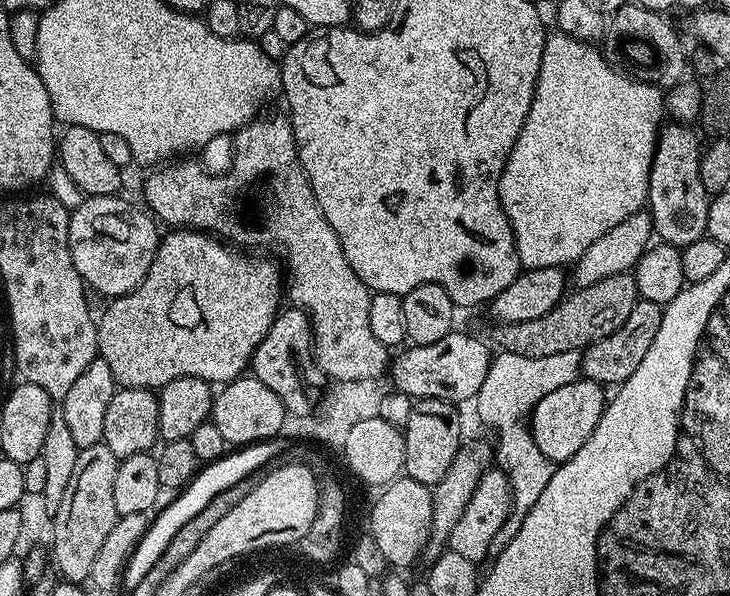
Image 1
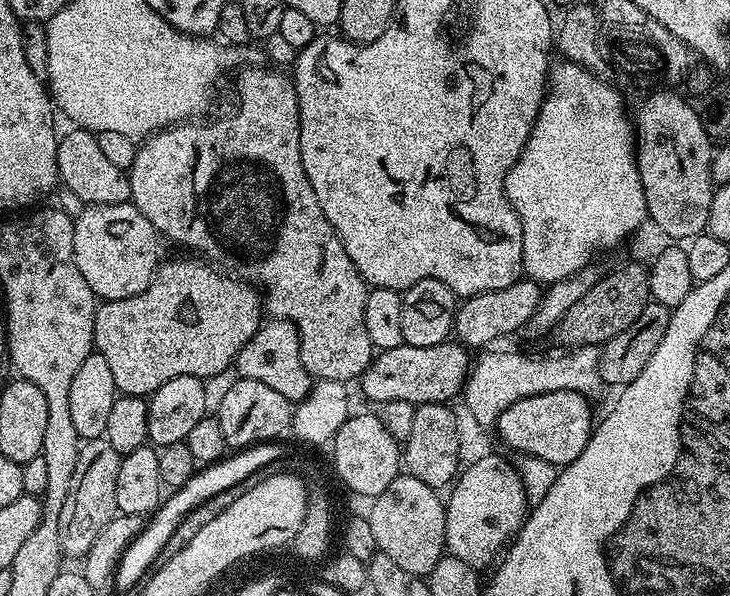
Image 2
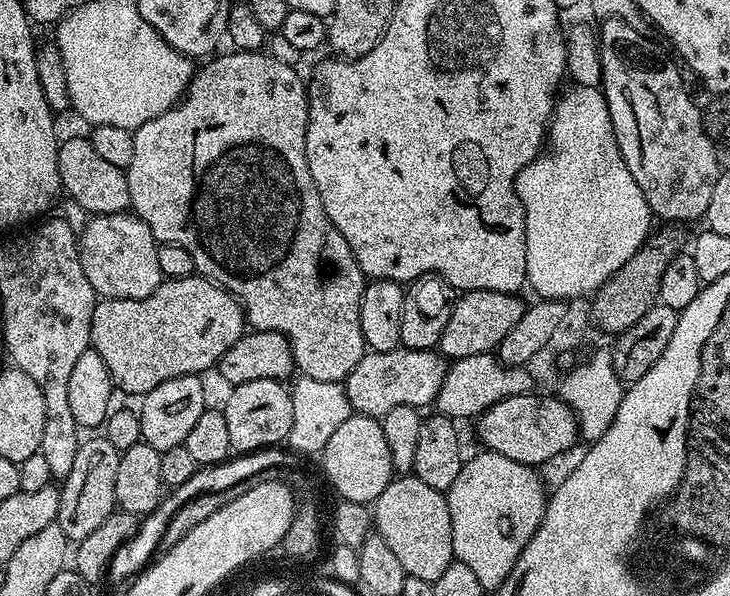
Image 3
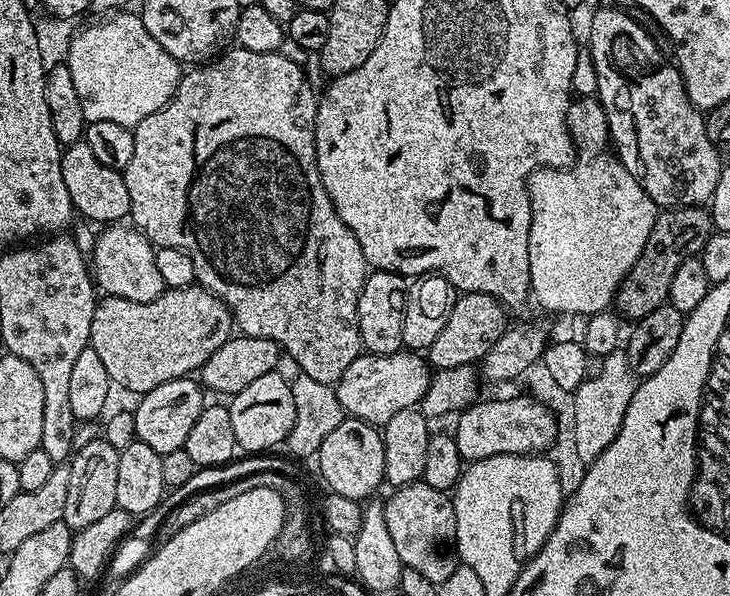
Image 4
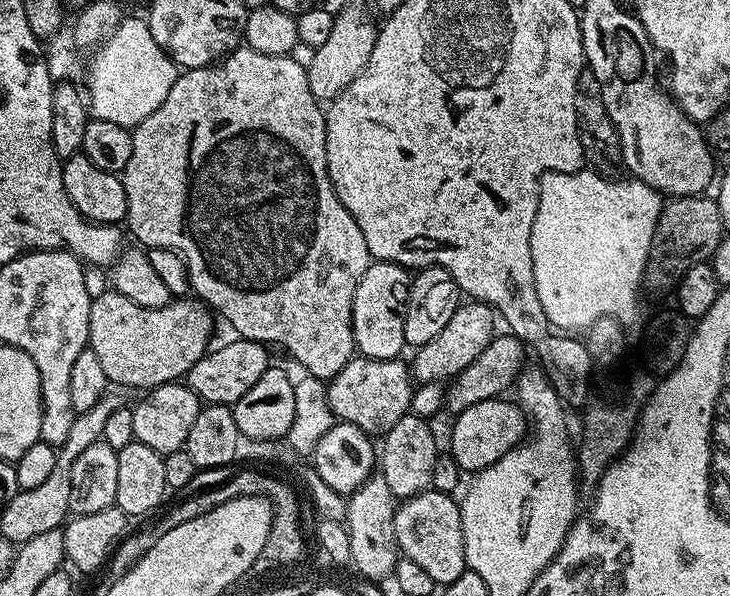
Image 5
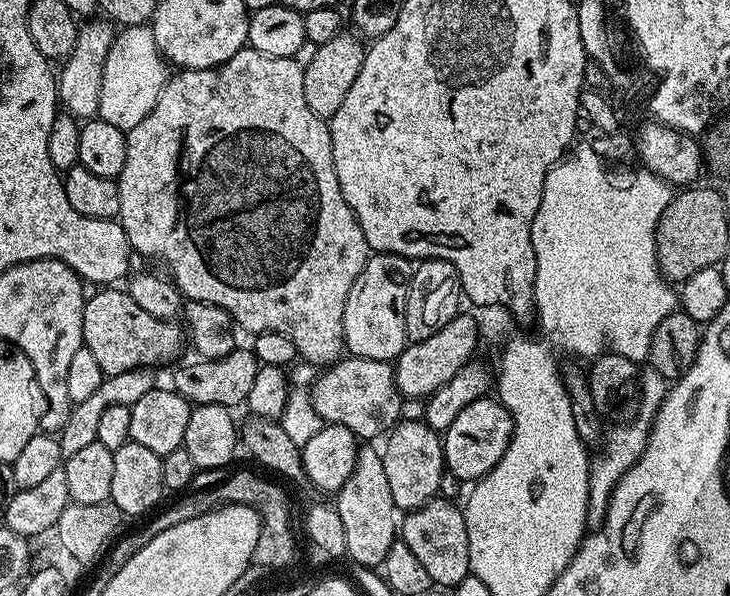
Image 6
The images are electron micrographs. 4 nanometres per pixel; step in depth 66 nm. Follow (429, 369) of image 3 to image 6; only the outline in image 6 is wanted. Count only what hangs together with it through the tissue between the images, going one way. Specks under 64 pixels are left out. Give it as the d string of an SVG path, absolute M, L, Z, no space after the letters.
M349 355L335 364L325 367L324 372L310 388L314 410L324 424L346 426L357 438L372 442L375 436L383 437L396 427L400 420L402 397L396 389L396 374L393 365L386 360L371 360Z

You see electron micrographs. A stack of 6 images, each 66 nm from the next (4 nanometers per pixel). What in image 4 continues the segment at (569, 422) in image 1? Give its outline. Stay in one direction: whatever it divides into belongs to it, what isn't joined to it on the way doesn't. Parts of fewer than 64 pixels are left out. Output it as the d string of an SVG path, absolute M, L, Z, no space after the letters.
M531 395L508 396L505 400L484 400L477 399L476 403L465 408L463 412L455 417L456 432L454 439L458 446L458 454L461 461L471 462L490 458L491 456L526 456L529 454L544 454L549 451L551 444L557 443L557 422L551 409L536 400Z

